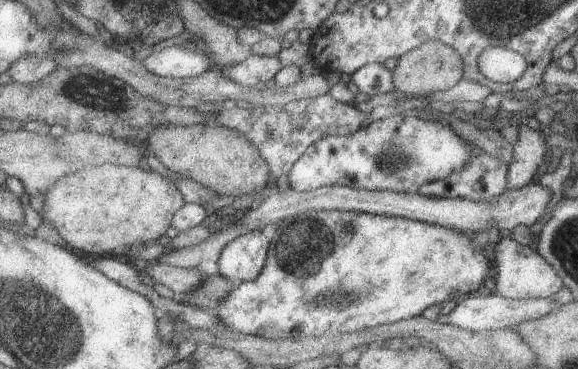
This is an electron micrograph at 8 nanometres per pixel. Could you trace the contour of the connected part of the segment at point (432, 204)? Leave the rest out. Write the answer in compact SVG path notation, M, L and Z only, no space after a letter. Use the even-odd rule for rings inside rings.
M538 183L525 185L518 189L509 189L501 196L489 202L477 202L467 199L448 199L428 197L419 193L397 191L370 191L365 189L352 189L342 186L324 186L319 190L299 192L291 186L282 191L272 191L264 200L258 201L242 218L237 217L228 228L212 234L209 240L198 246L173 251L160 261L169 263L174 267L188 269L198 266L202 260L211 260L219 263L224 248L236 238L242 237L251 231L268 231L276 227L282 220L313 211L349 211L352 213L373 213L394 217L405 217L414 221L423 221L432 225L452 228L464 233L474 232L475 235L485 235L490 228L496 226L498 230L509 230L517 225L529 227L540 218L543 209L549 202L551 192L549 188L539 186Z

